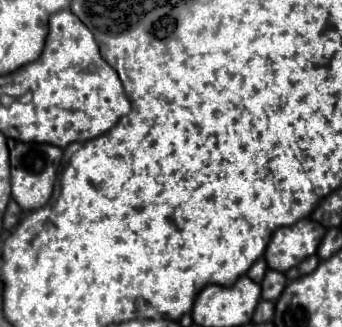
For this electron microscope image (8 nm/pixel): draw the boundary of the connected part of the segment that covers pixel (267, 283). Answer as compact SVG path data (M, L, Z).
M266 271L264 275L264 281L262 281L262 299L268 299L268 301L276 301L282 293L282 289L286 287L286 277L284 273L278 273L278 271Z

